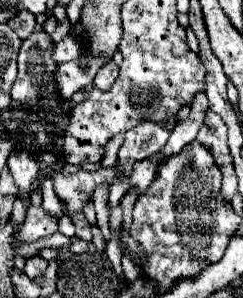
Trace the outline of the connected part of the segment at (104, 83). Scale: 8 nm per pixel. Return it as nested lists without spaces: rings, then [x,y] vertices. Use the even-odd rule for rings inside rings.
[[[111,60],[111,62],[105,64],[103,68],[99,68],[99,72],[97,72],[97,76],[95,76],[95,86],[101,88],[101,90],[111,88],[111,84],[113,84],[115,78],[117,78],[117,72],[119,72],[119,68],[117,68],[117,64]]]

